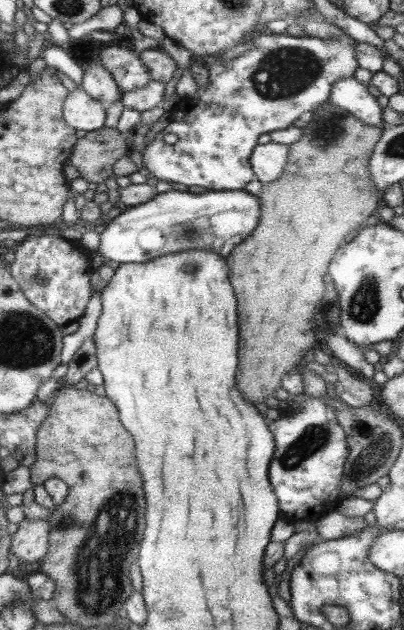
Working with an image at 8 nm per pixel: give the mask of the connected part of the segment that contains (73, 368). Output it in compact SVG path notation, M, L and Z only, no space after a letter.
M96 286L94 290L92 289L92 294L88 299L84 314L80 316L78 321L78 328L76 332L72 334L66 334L61 341L61 355L60 355L60 365L66 365L67 370L60 380L60 385L72 385L76 384L79 380L84 378L84 374L92 368L96 367L96 348L94 347L94 342L92 335L95 332L96 320L100 316L100 286Z

